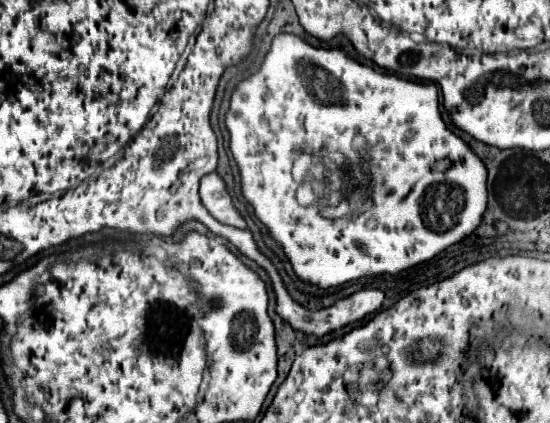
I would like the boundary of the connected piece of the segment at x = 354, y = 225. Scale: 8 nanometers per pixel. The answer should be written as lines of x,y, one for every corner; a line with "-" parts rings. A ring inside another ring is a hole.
294,34
276,36
262,70
236,86
226,126
230,130
230,150
240,168
244,198
254,206
256,216
270,230
272,238
280,242
294,272
304,282
318,284
320,288
384,272
398,274
418,262
426,262
468,236
480,224
488,204
486,168
470,146
444,124
434,83
410,82
394,74
376,72
370,66
358,64
342,50
314,48
-
330,134
336,134
336,146
344,150
350,150
354,138
362,136
368,142
368,150
360,150
360,156
366,162
372,160
372,168
384,168
384,200
380,204
374,202
370,212
348,216
348,220
322,218
316,208
300,206
294,196
298,184
290,170
298,152
318,150
316,146
330,148
330,142
322,140

